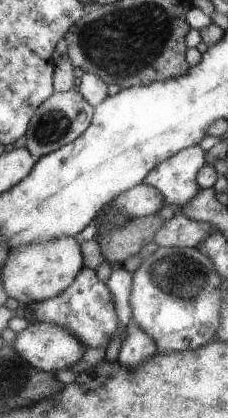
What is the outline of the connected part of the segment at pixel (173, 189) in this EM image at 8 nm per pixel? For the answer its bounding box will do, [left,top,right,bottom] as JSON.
[144,145,205,208]

